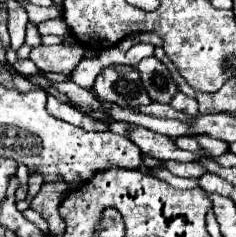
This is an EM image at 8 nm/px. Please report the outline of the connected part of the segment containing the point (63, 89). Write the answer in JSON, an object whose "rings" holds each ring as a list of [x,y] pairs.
{"rings":[[[68,81],[68,83],[56,83],[56,89],[64,95],[68,95],[68,99],[74,103],[74,105],[80,105],[80,107],[88,107],[88,109],[96,109],[100,107],[102,103],[98,103],[98,99],[84,87],[78,87],[76,83]]]}

